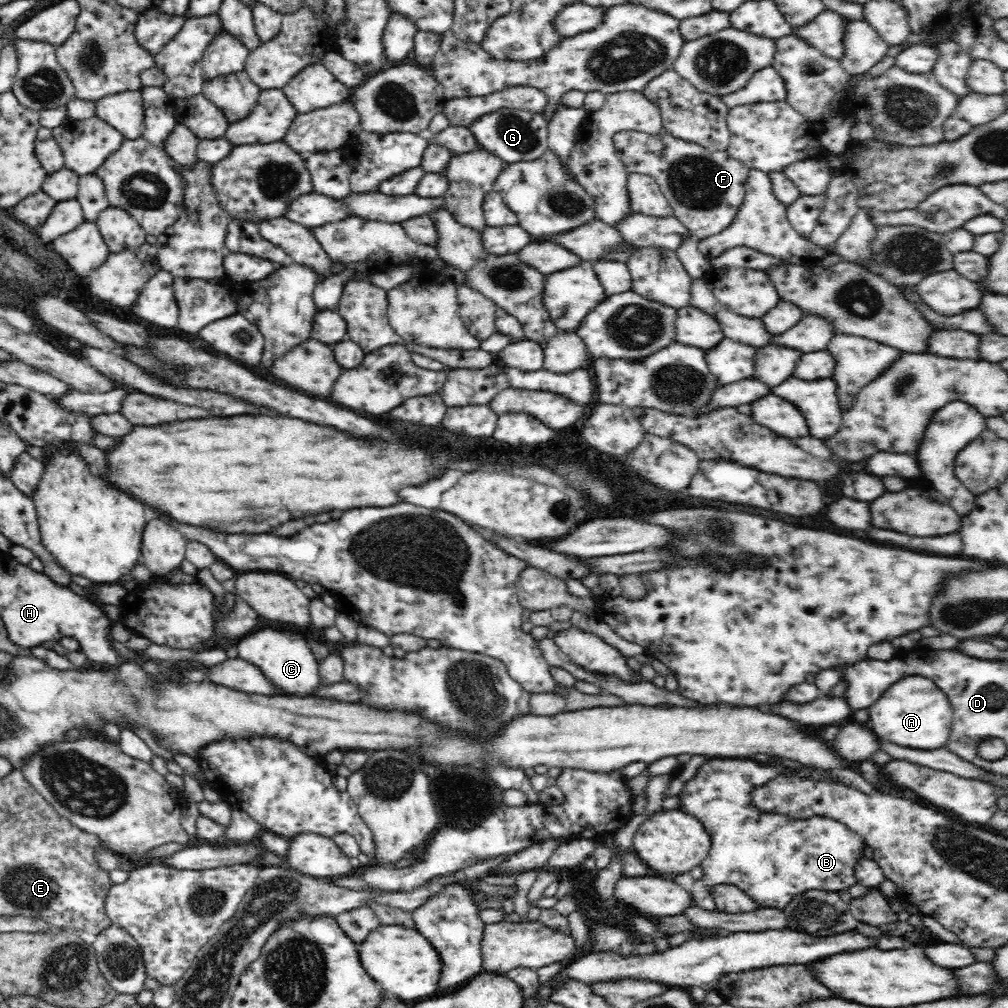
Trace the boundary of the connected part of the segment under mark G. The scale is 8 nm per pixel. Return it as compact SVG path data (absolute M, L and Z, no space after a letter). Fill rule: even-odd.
M502 108L490 114L480 116L468 127L480 148L500 157L505 163L530 162L540 158L548 149L548 127L543 113L536 113L516 108Z

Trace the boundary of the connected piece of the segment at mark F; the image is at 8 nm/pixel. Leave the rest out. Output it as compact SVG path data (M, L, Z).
M636 130L618 132L614 134L614 145L617 148L618 158L624 163L626 171L652 176L669 201L674 210L674 217L686 225L688 231L699 241L719 234L734 220L738 210L744 202L746 186L749 178L749 169L736 160L727 151L704 148L700 144L691 143L663 132L652 136Z

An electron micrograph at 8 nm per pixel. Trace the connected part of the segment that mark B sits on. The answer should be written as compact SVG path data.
M722 757L708 758L700 766L697 773L686 782L682 792L679 794L681 802L680 809L698 820L709 832L712 846L708 856L701 864L703 875L690 888L691 902L698 908L715 912L716 905L711 888L717 884L731 884L743 890L760 907L783 909L796 895L801 895L807 890L827 890L828 892L840 892L848 890L850 886L857 883L854 876L854 867L863 855L866 846L863 838L850 830L845 824L836 822L828 816L811 816L808 820L791 819L784 814L773 812L762 812L751 805L750 794L754 788L764 786L779 775L782 771L794 773L800 777L822 780L823 782L836 783L833 778L825 776L823 772L803 768L783 768L780 765L759 764L751 758L726 759Z

